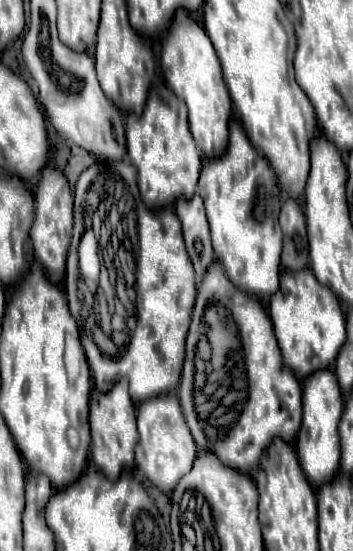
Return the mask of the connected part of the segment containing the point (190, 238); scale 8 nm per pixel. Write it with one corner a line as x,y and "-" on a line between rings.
193,194
189,200
177,200
175,212
183,224
183,236
189,258
195,266
197,278
201,278
215,258
209,240
209,222
205,216
205,206
201,204
201,196

